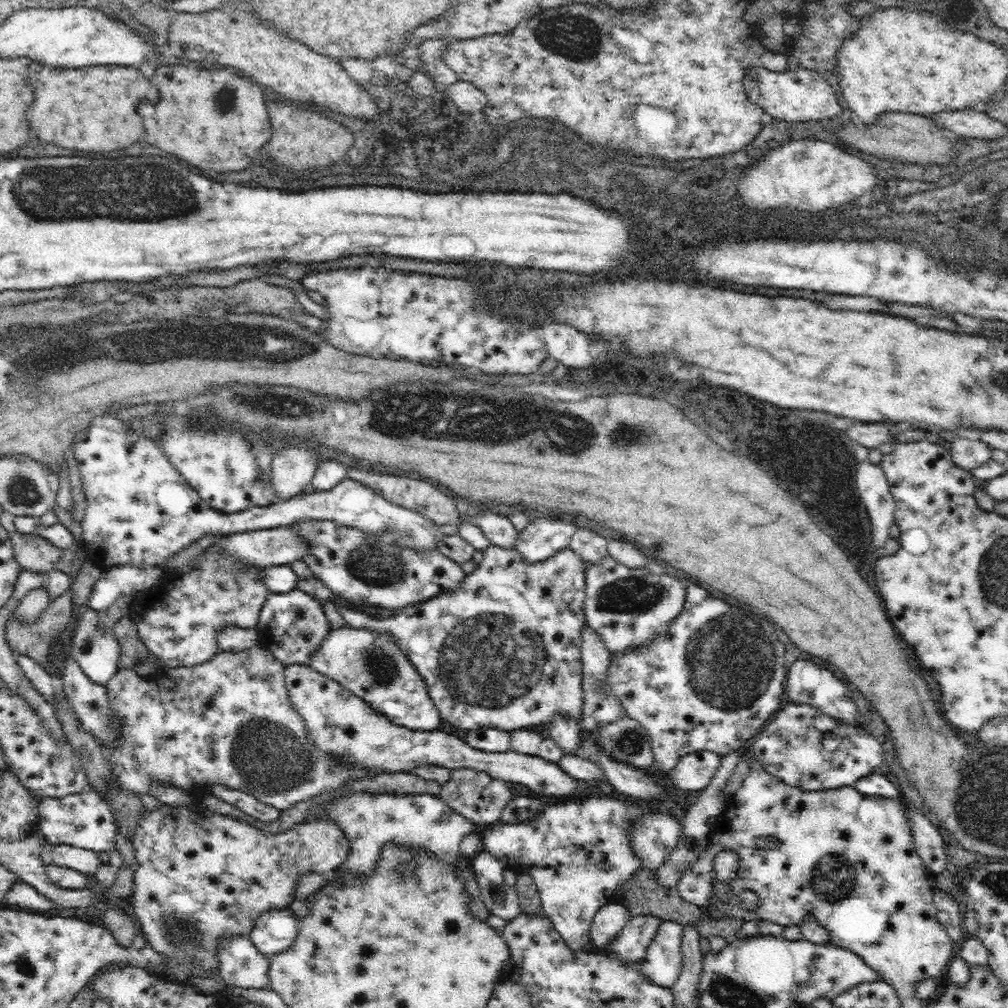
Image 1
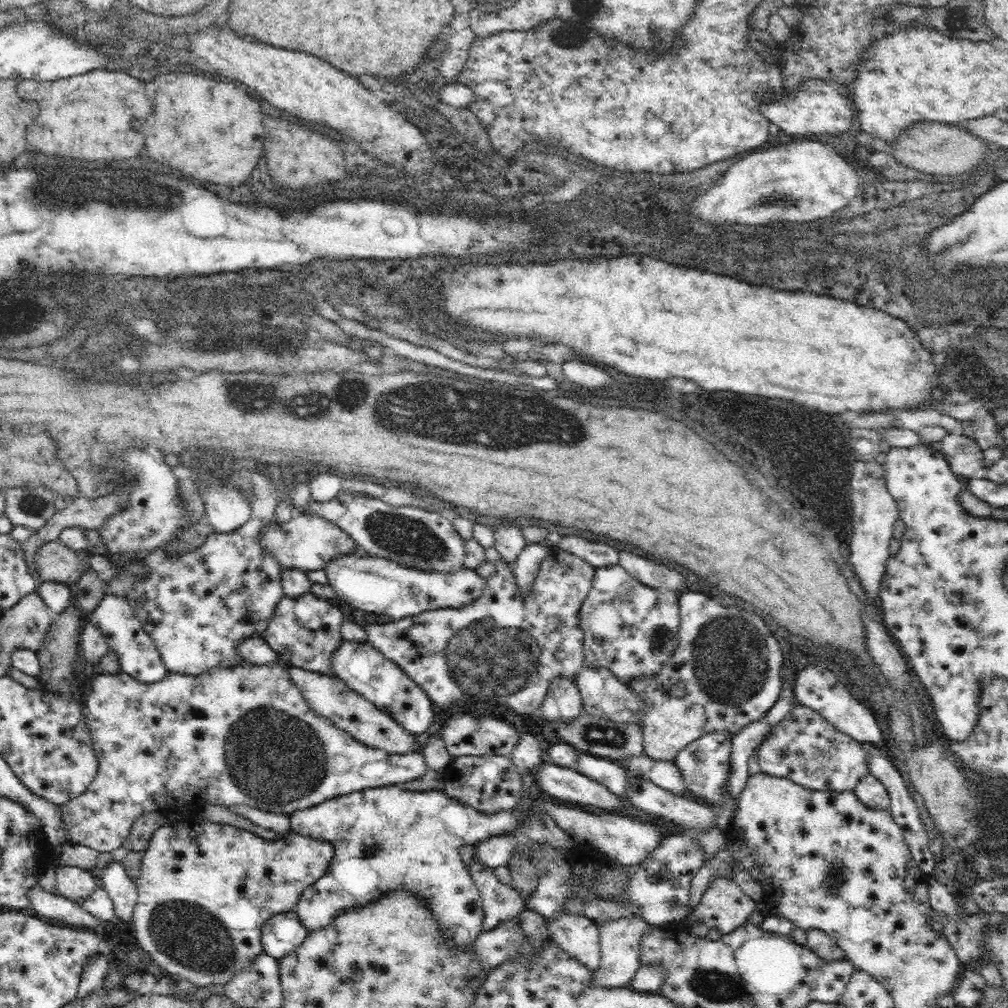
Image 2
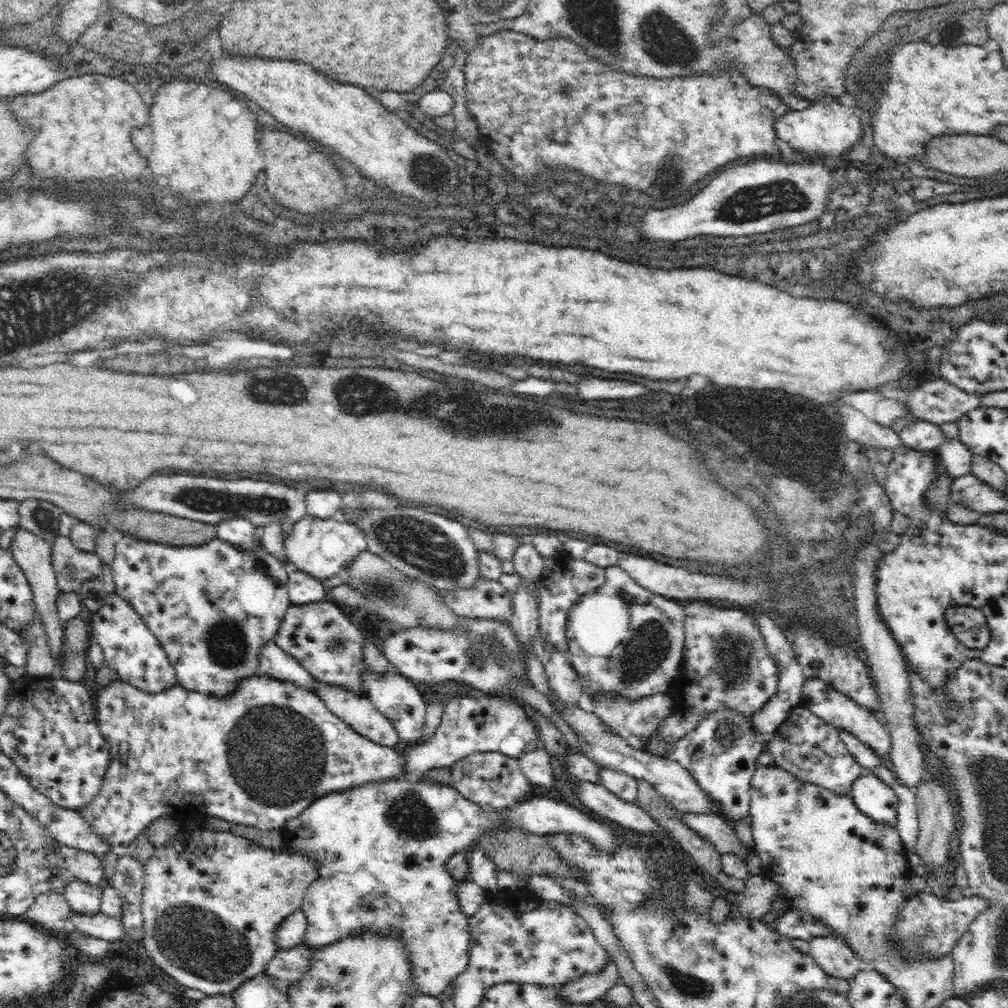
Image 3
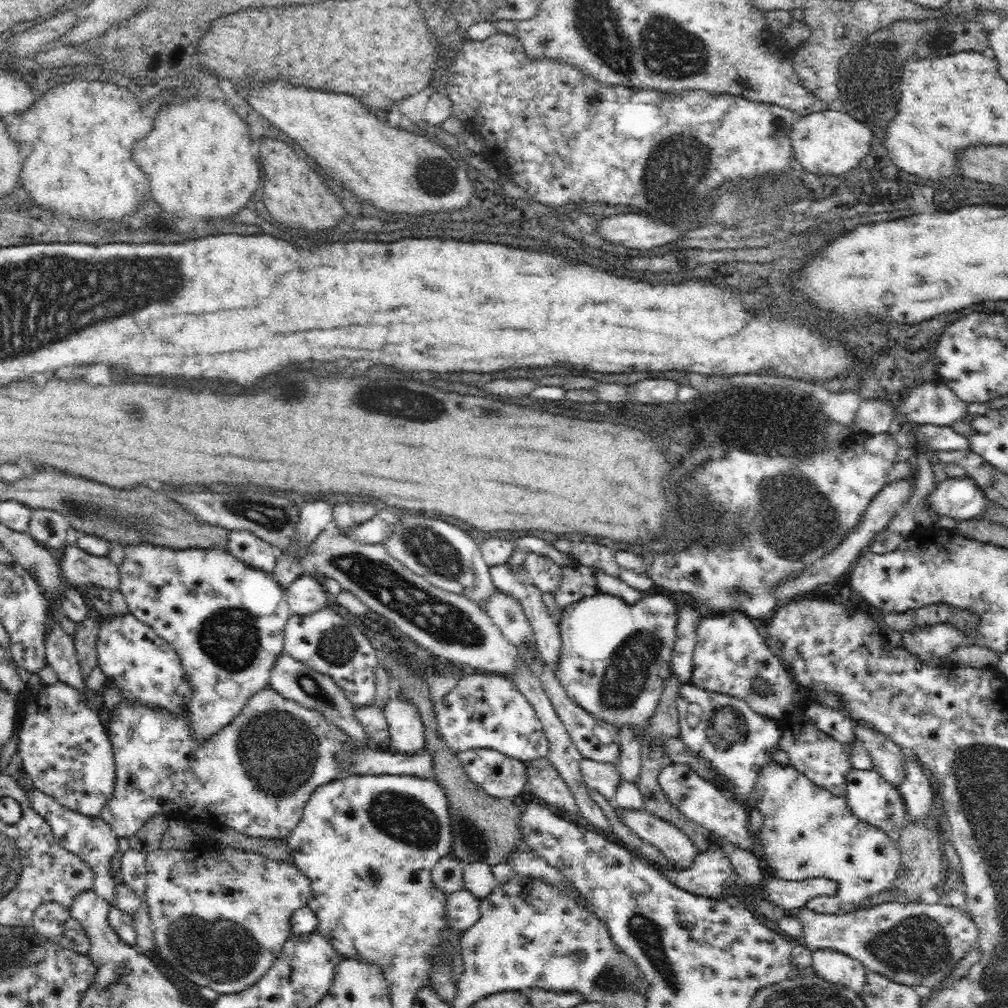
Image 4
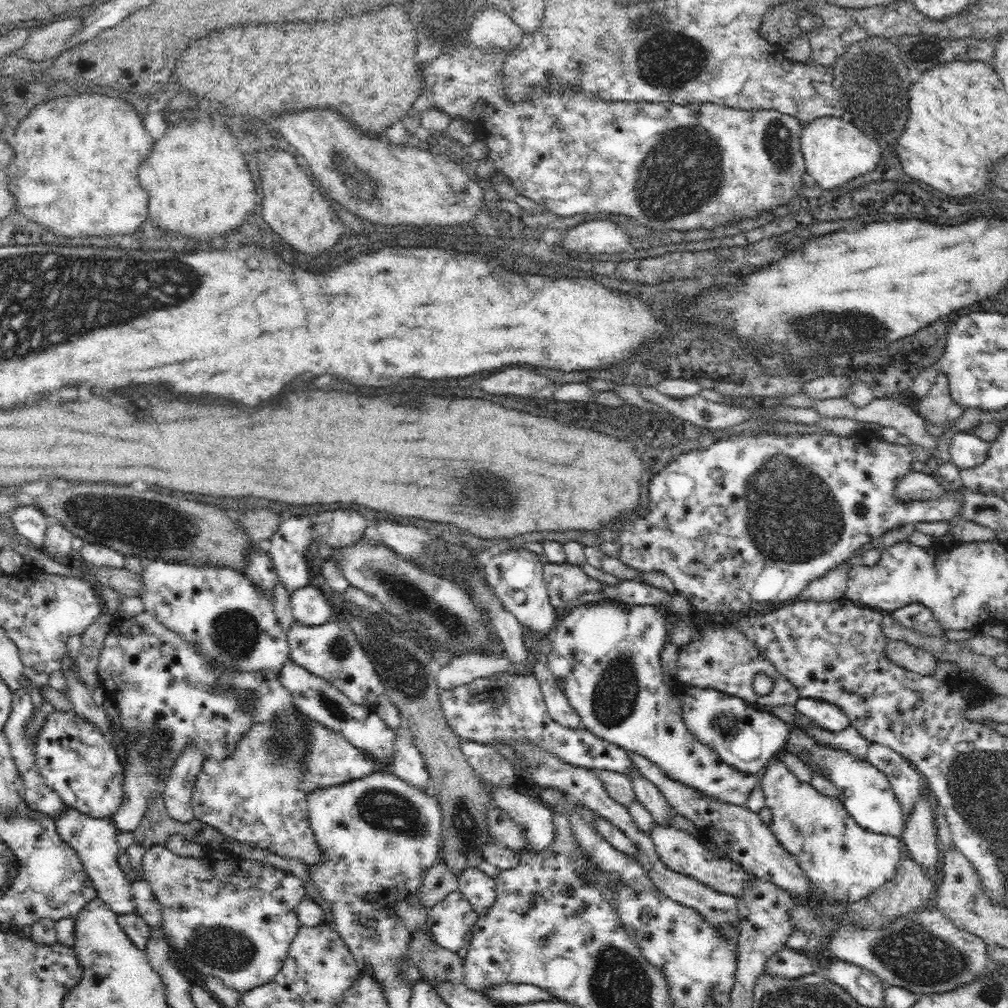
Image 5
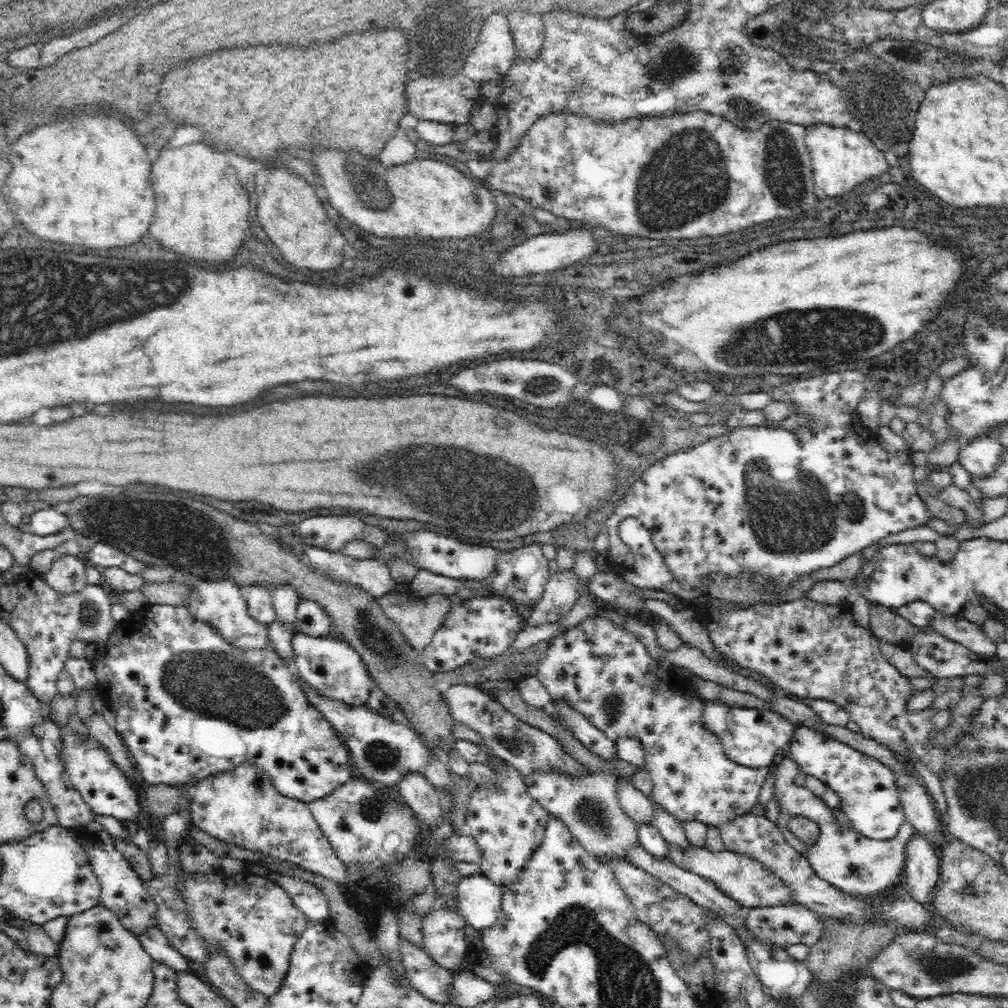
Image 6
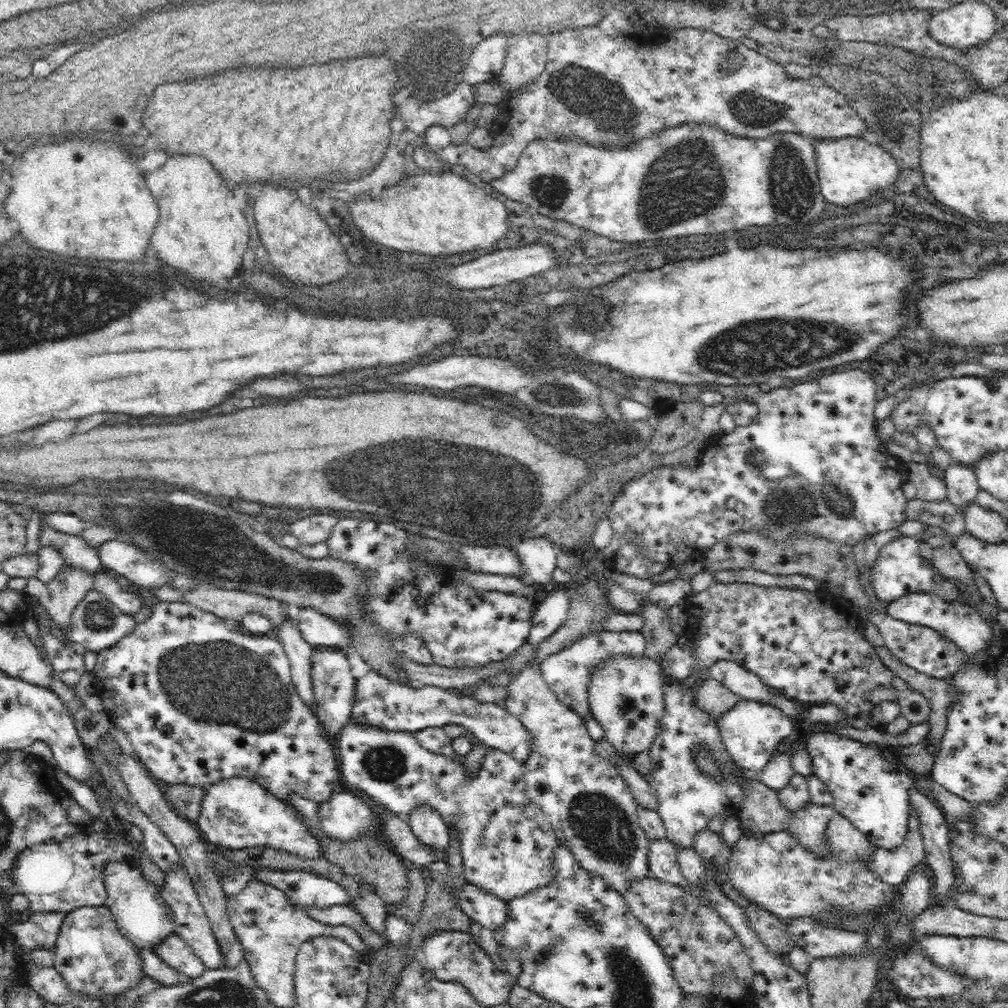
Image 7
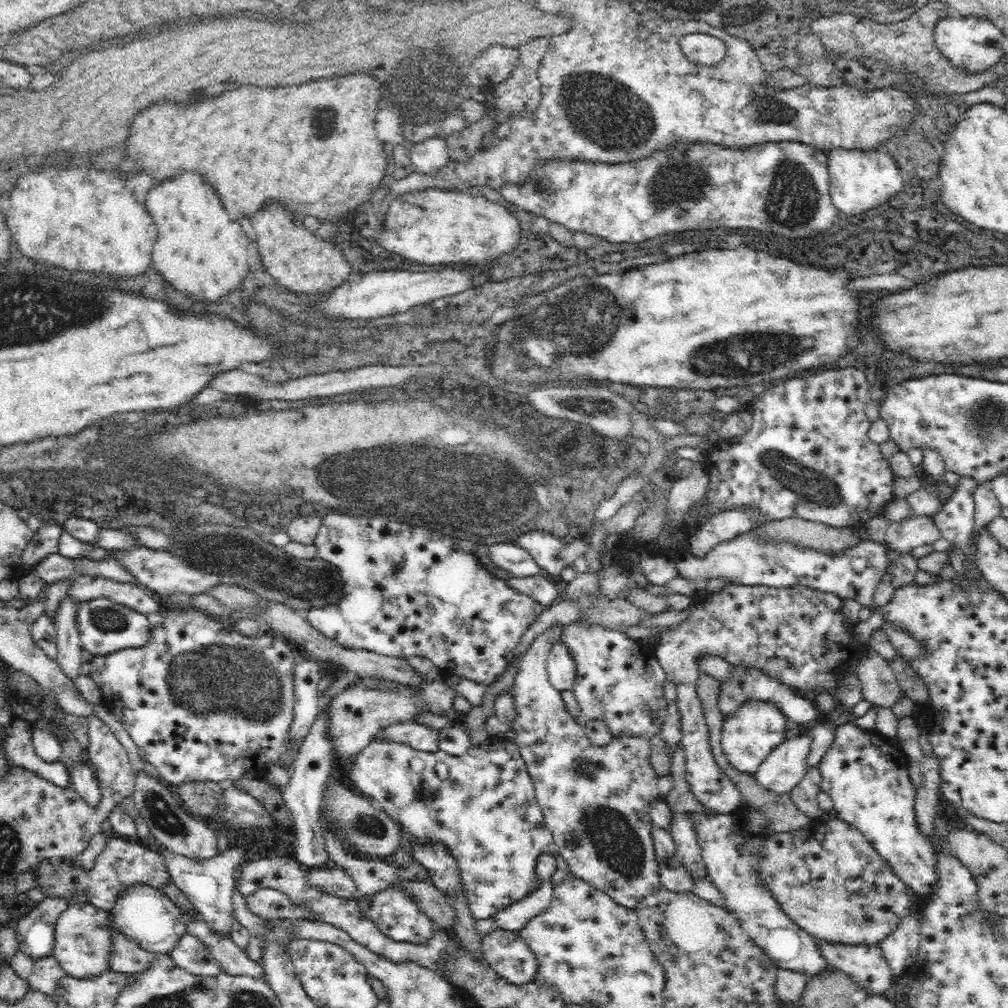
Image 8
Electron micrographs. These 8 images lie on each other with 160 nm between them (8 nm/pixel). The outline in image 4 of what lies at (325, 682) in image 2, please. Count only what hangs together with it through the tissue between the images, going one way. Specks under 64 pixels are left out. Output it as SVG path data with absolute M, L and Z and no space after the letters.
M374 704L355 706L355 717L362 723L369 736L370 746L382 749L388 745L390 733L386 715Z

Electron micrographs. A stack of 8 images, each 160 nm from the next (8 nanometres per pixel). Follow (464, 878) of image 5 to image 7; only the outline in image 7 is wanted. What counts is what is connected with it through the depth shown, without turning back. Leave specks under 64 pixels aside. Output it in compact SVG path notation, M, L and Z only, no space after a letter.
M468 883L459 894L459 906L472 922L479 922L491 930L504 924L507 917L506 901Z

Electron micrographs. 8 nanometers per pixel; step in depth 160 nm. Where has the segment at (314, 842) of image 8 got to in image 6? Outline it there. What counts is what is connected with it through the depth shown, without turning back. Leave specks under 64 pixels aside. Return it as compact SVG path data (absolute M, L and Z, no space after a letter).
M298 631L292 641L293 659L299 676L312 685L314 692L326 697L326 699L344 702L350 706L365 706L370 694L371 676L368 674L366 664L360 654L346 639L335 633L322 638L313 638Z

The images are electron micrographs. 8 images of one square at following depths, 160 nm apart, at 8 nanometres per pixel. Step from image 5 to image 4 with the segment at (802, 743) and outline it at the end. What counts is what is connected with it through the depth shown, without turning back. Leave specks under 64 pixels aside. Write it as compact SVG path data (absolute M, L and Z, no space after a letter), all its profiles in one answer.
M852 768L846 774L846 800L852 813L871 826L882 830L890 839L899 844L901 831L907 826L907 811L901 792L890 784L876 769L858 770Z

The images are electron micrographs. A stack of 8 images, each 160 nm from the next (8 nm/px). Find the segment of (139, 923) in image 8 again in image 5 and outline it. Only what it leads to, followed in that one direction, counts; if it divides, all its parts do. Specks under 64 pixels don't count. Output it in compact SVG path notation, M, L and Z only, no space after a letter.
M68 807L68 810L56 816L55 820L60 839L78 853L88 877L97 890L97 896L118 915L135 913L132 883L126 879L126 873L122 871L117 861L117 854L121 847L117 842L117 829L110 818L93 818L74 807Z

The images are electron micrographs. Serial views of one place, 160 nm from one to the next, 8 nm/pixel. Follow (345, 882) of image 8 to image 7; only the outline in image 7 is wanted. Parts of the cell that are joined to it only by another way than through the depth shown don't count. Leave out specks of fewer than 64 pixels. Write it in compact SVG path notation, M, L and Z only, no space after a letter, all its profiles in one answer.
M262 868L255 873L255 879L282 890L295 905L328 908L334 904L346 905L352 902L346 889L340 884L336 884L320 874L314 874L314 872L304 870L276 872L276 870Z

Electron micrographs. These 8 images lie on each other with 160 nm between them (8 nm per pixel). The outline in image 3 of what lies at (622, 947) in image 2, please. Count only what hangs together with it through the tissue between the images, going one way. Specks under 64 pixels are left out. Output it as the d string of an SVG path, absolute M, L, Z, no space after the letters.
M609 958L601 971L583 974L579 979L561 985L558 999L566 1004L590 1004L602 998L619 981L618 967Z

